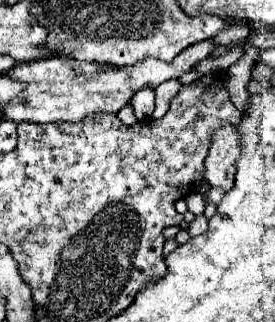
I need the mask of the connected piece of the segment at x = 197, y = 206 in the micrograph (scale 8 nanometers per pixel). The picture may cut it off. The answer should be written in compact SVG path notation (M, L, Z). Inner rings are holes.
M191 194L191 196L187 196L185 198L185 202L187 202L187 208L189 208L189 212L193 212L195 216L199 216L199 214L203 214L203 208L205 208L205 198L201 196L201 194Z

